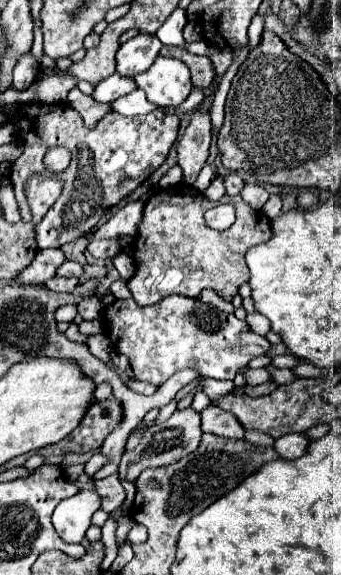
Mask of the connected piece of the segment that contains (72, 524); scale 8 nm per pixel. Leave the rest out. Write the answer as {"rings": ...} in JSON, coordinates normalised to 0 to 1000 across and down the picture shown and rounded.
{"rings":[[[249,850],[202,868],[185,868],[161,882],[150,910],[196,944],[238,944],[249,923],[267,913],[267,896],[290,882],[296,882],[290,857],[279,850]]]}

